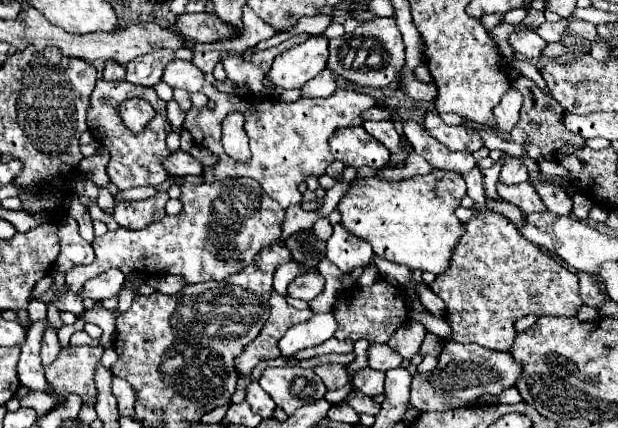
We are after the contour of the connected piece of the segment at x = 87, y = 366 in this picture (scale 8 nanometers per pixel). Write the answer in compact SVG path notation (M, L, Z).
M70 346L60 350L58 358L45 368L45 376L62 398L74 392L80 394L84 402L96 402L92 366L100 362L102 352L100 346Z

